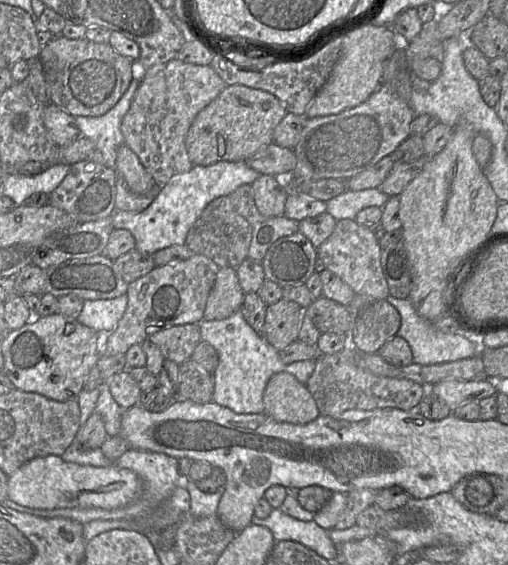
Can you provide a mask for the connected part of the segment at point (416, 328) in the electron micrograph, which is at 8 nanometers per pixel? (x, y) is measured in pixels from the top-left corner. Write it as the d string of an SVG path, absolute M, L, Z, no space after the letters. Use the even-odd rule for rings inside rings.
M389 295L386 301L389 302L400 315L401 325L396 335L405 339L409 344L414 363L419 365L434 365L475 356L476 346L473 342L460 334L439 331L433 322L418 315L412 302L408 298L398 299Z

